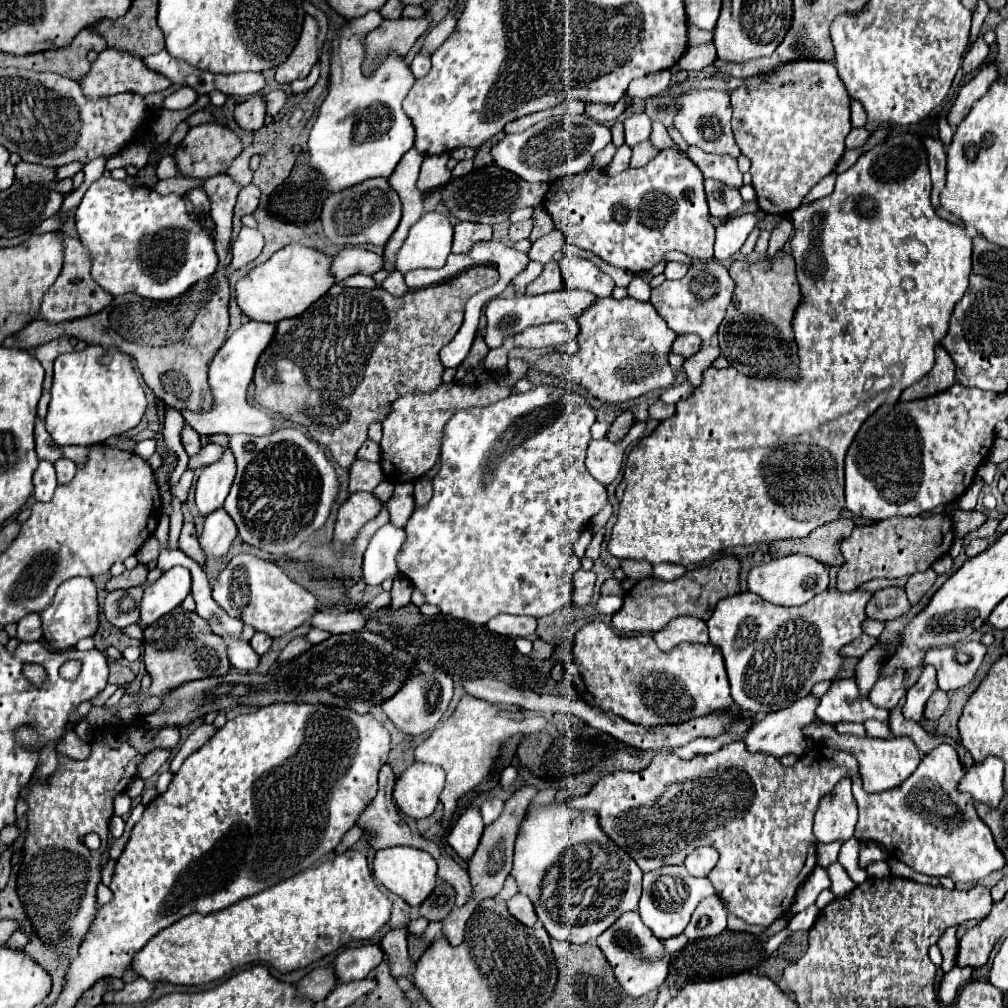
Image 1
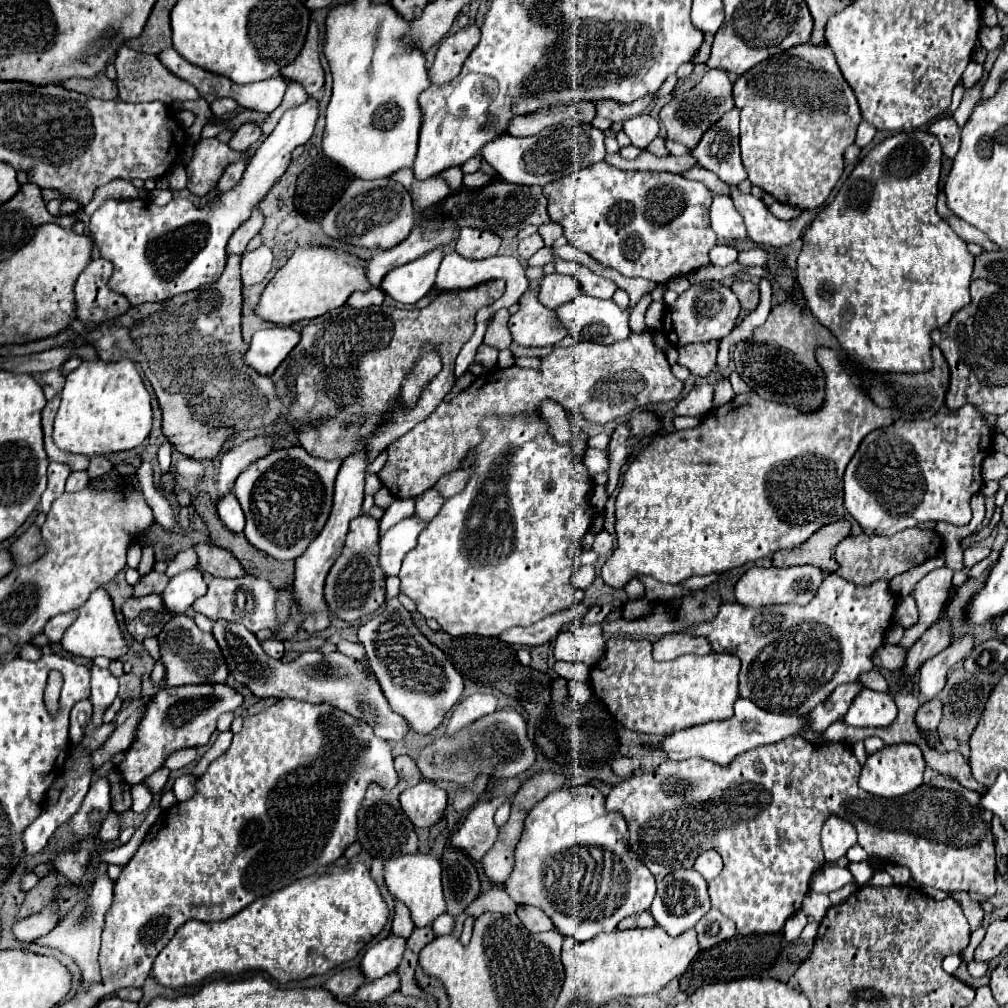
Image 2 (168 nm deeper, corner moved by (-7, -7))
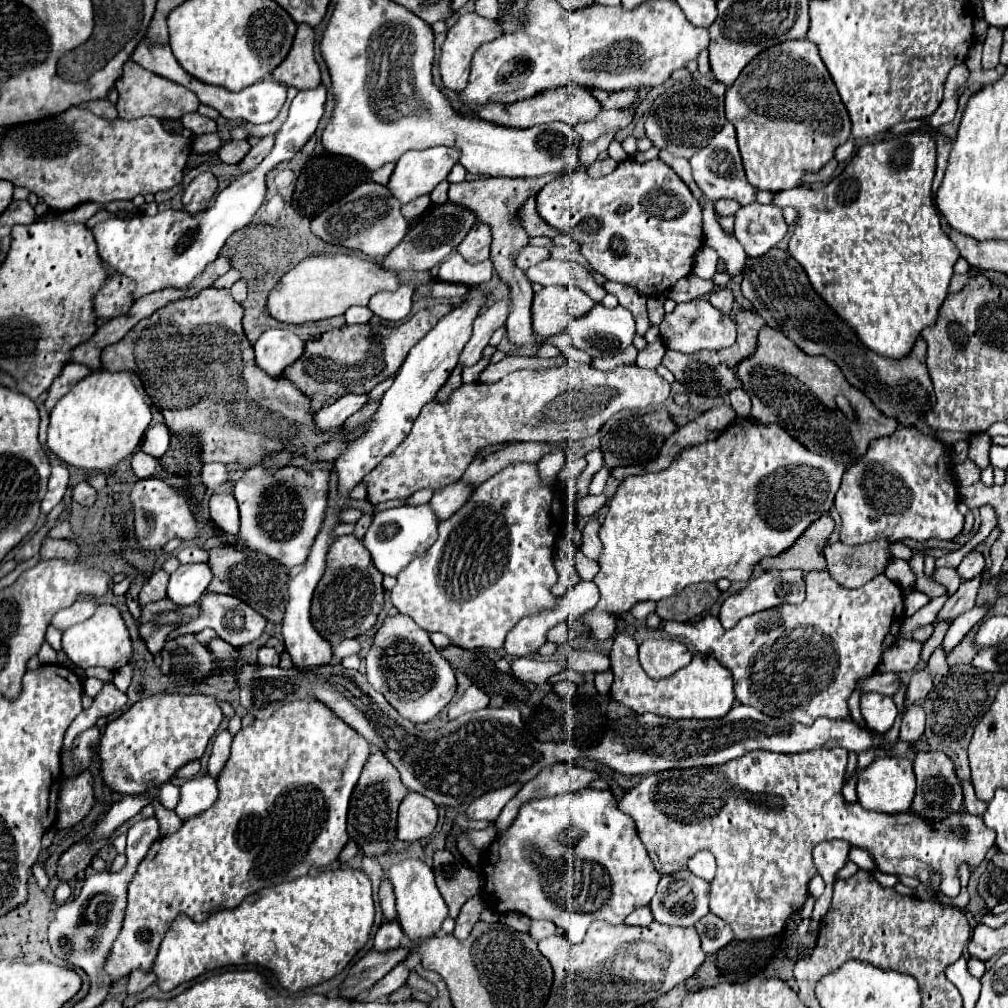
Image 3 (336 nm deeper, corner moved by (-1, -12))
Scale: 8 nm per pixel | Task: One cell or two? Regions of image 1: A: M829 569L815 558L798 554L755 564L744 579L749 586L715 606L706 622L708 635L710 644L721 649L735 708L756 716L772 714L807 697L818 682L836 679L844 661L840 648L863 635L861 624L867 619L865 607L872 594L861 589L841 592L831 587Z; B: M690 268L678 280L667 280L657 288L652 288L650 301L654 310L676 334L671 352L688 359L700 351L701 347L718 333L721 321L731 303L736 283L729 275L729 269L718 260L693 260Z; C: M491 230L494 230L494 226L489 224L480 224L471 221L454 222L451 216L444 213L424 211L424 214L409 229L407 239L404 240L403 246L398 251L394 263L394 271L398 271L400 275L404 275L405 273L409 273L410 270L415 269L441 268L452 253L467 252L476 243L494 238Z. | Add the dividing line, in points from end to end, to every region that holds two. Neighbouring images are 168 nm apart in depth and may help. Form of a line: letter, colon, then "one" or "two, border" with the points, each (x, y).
A: two, border (832, 587), (826, 588), (804, 603), (795, 606), (772, 603), (757, 593), (745, 589)
B: two, border (676, 335), (694, 333), (706, 342)
C: two, border (454, 222), (451, 242), (452, 252)

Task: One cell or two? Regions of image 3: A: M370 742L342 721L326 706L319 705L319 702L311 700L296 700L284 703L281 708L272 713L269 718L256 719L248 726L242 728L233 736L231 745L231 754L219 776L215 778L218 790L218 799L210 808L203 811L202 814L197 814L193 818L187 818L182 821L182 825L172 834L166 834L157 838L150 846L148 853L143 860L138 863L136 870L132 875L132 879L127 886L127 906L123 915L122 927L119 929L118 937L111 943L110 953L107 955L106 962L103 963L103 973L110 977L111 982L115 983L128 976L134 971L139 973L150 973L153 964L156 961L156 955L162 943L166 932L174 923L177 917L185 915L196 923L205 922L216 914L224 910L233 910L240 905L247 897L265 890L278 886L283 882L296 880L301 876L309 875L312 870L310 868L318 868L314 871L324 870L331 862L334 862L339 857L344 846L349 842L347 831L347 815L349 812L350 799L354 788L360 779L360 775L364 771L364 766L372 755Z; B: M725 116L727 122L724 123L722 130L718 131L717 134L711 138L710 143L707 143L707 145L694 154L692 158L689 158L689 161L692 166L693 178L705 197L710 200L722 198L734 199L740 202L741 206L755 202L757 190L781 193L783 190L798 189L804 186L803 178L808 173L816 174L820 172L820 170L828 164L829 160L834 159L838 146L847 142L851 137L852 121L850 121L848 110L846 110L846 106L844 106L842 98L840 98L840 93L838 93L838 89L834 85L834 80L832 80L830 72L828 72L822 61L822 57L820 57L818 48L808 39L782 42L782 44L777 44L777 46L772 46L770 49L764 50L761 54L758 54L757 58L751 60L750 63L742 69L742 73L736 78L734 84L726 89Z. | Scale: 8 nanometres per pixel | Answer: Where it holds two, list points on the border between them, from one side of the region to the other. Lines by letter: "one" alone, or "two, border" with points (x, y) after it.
A: one
B: two, border (727, 121), (734, 127), (738, 152), (746, 180), (757, 189)

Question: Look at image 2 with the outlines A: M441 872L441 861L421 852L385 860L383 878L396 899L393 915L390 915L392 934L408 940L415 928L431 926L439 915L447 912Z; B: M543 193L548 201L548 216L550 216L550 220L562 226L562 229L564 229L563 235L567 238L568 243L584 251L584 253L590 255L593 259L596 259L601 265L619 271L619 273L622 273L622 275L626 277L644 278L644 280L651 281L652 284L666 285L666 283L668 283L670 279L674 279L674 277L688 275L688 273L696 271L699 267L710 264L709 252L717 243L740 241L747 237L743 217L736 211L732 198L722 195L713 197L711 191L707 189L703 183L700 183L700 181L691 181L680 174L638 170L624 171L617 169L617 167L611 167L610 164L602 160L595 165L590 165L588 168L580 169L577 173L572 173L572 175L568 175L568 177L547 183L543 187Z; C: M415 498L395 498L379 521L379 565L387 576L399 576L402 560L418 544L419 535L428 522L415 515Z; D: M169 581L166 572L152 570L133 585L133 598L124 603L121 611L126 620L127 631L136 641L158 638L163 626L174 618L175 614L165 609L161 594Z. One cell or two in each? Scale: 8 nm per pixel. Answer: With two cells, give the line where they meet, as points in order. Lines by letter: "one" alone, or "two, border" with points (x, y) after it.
A: two, border (396, 900), (399, 900), (409, 910), (412, 924), (415, 927)
B: two, border (713, 197), (709, 204), (707, 218), (709, 227), (715, 234), (718, 242)
C: two, border (414, 515), (406, 516), (380, 534)
D: two, border (160, 594), (145, 594), (133, 598)

